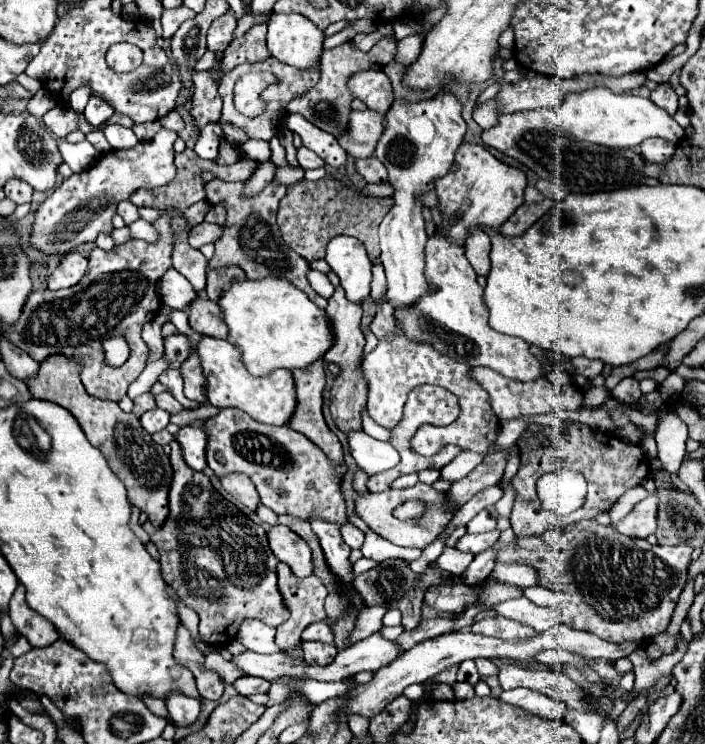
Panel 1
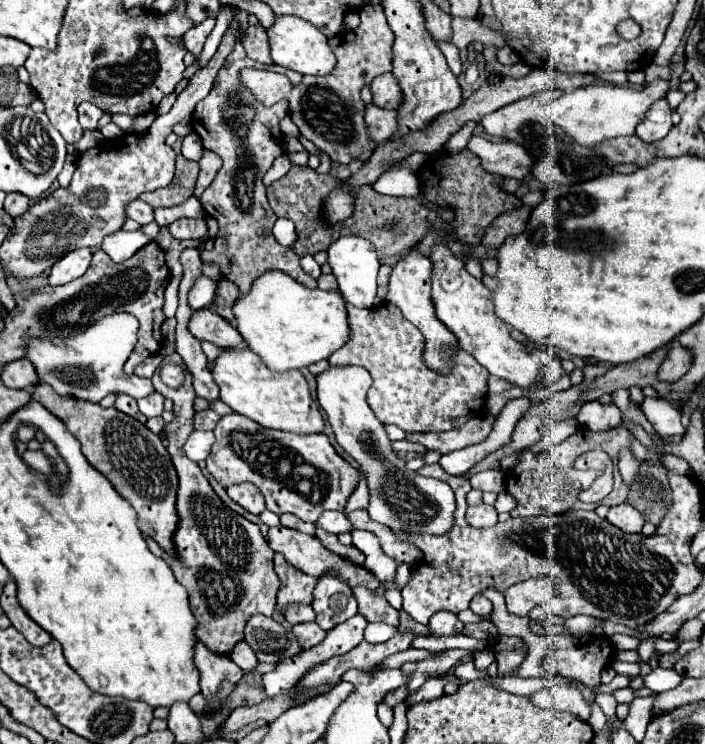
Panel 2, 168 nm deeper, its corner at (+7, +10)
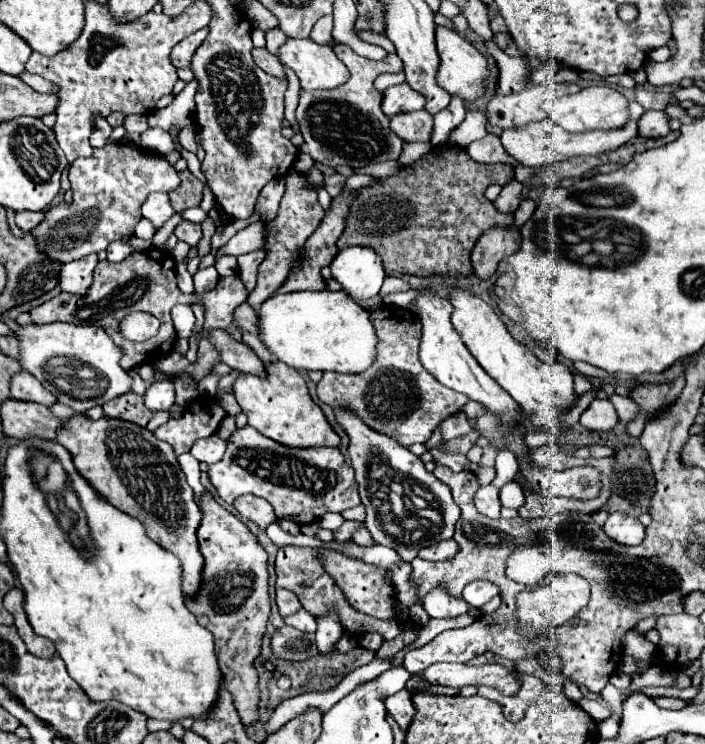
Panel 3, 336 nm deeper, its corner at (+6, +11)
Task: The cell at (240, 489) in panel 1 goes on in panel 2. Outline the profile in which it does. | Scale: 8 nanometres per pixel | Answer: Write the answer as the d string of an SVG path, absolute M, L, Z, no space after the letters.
M243 483L243 485L233 485L229 487L227 495L237 503L241 505L243 509L247 509L249 513L253 515L259 515L265 511L265 501L261 497L261 491L257 491L251 483Z

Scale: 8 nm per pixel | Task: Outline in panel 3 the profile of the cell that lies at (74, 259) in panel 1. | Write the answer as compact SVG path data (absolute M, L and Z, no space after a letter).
M96 254L84 256L80 260L72 260L68 264L62 264L60 270L60 288L64 292L72 292L72 294L84 294L88 290L88 286L92 284L92 272L98 264Z

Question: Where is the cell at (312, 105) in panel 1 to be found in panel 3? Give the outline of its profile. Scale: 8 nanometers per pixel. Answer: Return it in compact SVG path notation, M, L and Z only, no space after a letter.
M336 44L334 52L350 70L350 78L334 90L300 90L300 102L296 108L296 122L304 136L304 146L300 150L328 166L348 164L352 168L364 168L368 162L398 160L404 142L390 132L388 118L380 108L382 92L374 90L374 80L382 72L402 72L404 64L400 56L392 52L376 62L358 56L346 44Z

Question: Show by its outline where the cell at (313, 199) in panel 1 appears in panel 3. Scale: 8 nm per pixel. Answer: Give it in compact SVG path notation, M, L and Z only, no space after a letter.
M454 144L434 146L426 156L422 156L412 166L402 166L398 174L384 178L378 186L362 188L356 198L356 218L350 218L348 228L338 238L338 250L346 246L370 246L374 248L384 262L386 270L408 272L408 274L470 274L472 262L470 254L482 232L492 226L514 224L512 212L498 212L496 206L484 196L484 190L490 184L504 186L514 178L512 164L480 164L474 162L464 148Z

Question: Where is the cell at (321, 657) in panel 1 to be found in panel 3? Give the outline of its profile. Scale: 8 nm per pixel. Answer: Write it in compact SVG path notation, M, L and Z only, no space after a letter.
M300 610L298 614L294 616L288 616L284 620L288 626L296 628L296 630L302 630L302 632L316 632L316 618L304 610Z

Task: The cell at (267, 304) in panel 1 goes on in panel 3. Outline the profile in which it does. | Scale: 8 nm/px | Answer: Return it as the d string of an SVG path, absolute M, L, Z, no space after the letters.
M304 290L304 292L288 292L274 294L262 302L258 310L258 338L264 346L274 354L276 360L296 368L296 370L334 370L334 372L364 372L374 362L376 334L370 324L368 310L358 306L346 292L342 290Z

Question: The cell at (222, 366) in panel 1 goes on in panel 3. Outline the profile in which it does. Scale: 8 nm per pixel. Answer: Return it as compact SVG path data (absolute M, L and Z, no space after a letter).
M270 362L264 368L266 376L242 372L232 384L232 394L236 396L242 412L248 416L248 424L286 446L338 446L340 438L328 424L318 404L310 398L304 378L282 362Z

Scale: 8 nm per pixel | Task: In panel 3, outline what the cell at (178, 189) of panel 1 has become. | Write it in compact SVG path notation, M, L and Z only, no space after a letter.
M182 170L180 178L182 178L182 184L176 190L168 192L170 204L176 212L182 212L190 206L198 206L202 200L202 182L190 170Z

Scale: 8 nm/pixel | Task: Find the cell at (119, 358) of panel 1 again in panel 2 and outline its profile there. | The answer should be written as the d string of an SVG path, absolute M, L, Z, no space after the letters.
M115 313L109 317L101 317L101 321L95 321L89 329L85 329L73 337L47 337L47 339L29 337L29 345L25 347L25 359L29 359L33 363L39 379L45 381L47 385L51 385L61 397L73 397L79 401L99 403L109 393L127 393L135 399L141 399L141 397L147 397L149 393L155 391L151 385L151 379L127 375L123 371L123 365L134 349L135 341L137 341L137 327L139 327L139 323L131 313Z

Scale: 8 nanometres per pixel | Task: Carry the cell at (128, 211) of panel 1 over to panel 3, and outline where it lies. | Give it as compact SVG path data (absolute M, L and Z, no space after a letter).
M154 192L154 194L150 194L150 196L146 198L146 202L142 204L142 216L148 218L156 228L160 228L172 214L174 214L174 210L170 208L168 194Z

